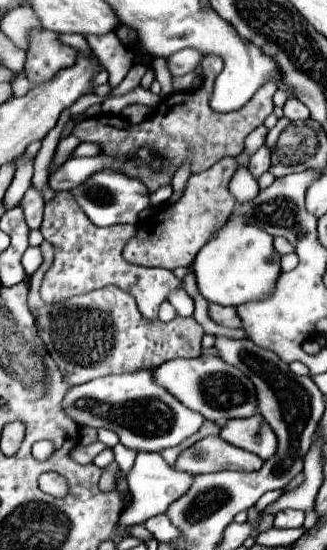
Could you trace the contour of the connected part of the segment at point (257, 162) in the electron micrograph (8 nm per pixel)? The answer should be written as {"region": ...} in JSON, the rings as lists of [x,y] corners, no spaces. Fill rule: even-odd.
{"region":[[[262,145],[250,159],[248,171],[258,179],[262,173],[266,173],[270,169],[270,149],[266,145]]]}

